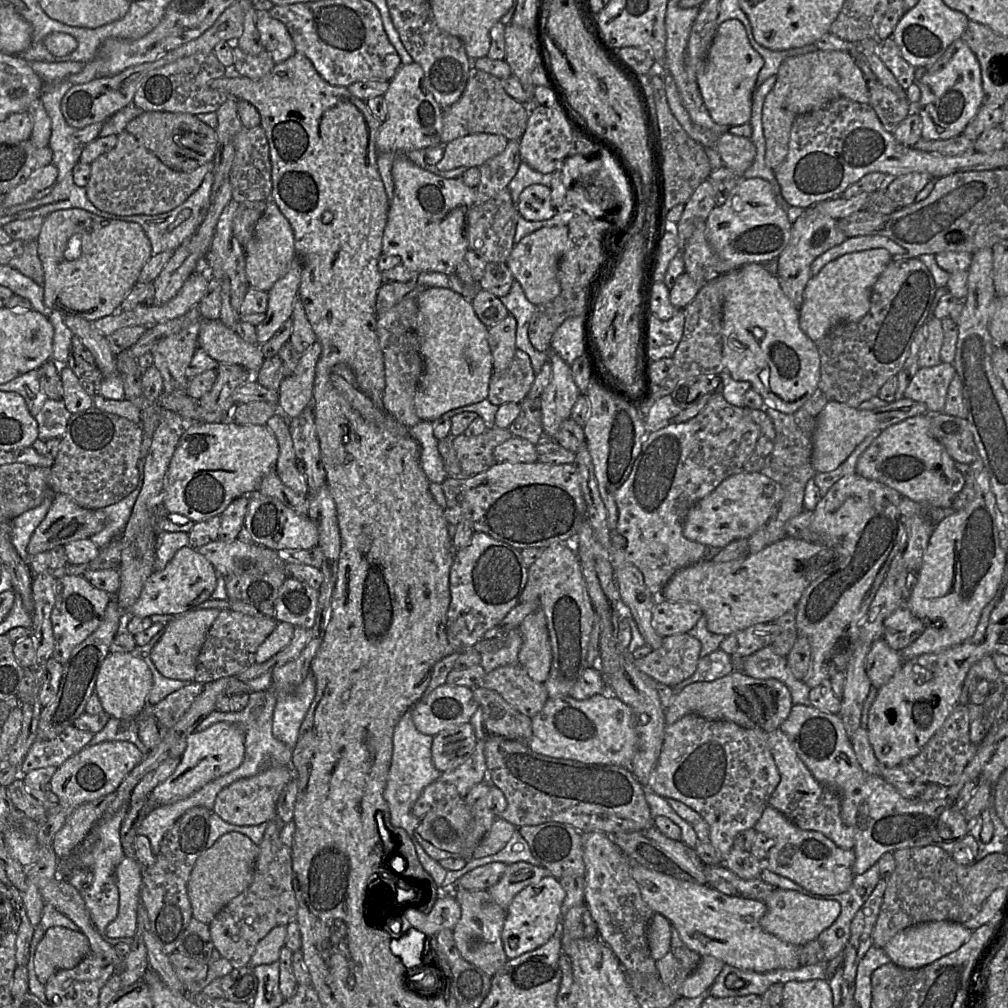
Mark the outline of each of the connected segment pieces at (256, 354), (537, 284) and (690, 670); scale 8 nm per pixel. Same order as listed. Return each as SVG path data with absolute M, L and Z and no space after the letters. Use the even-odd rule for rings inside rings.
M219 320L202 322L198 342L199 347L219 365L239 364L254 374L265 360L259 344L246 342Z
M566 226L539 228L514 245L505 264L521 285L527 299L535 306L551 301L562 292L558 269L561 258L570 246L571 241Z
M687 634L664 637L661 646L633 662L656 682L675 687L692 676L700 659L701 643Z

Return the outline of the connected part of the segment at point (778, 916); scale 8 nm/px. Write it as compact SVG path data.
M775 888L763 902L767 908L760 921L763 930L794 945L804 945L816 939L822 931L833 925L842 909L837 901L817 900L793 890L780 888Z

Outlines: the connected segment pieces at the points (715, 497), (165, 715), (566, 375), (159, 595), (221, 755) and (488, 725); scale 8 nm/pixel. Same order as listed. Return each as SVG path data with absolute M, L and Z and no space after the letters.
M736 472L723 480L687 514L683 535L709 549L721 549L733 541L748 539L771 518L784 497L782 486L760 472Z
M189 682L153 705L152 714L162 727L169 730L178 723L203 690L203 683Z
M549 352L549 360L552 366L551 380L540 400L544 438L553 440L561 423L570 418L581 393L574 382L571 365L553 352Z
M189 546L176 552L161 571L154 571L145 581L137 601L131 606L130 616L145 618L152 615L180 615L209 600L218 585L218 573L213 565Z
M219 722L203 731L195 731L187 738L187 747L180 757L180 763L165 781L149 794L156 805L165 805L183 799L210 781L238 768L245 755L245 731L235 723Z
M476 687L473 689L476 701L484 714L484 725L490 735L530 744L532 719L516 709L496 691Z

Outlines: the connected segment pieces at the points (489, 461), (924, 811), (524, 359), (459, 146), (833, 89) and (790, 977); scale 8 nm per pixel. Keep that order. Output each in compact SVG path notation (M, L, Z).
M492 427L477 436L453 436L453 447L461 469L466 475L488 470L496 462L493 453L497 446L514 437L508 428Z
M794 704L787 719L779 728L791 742L797 756L805 764L814 778L822 785L835 791L840 798L840 813L844 824L853 835L855 861L852 871L860 875L877 864L879 858L887 853L899 849L938 846L951 855L955 845L967 834L969 822L963 811L954 809L954 803L947 798L930 801L902 796L893 786L881 776L866 773L857 761L851 738L848 736L844 724L838 714L824 713L811 705Z
M517 349L505 371L492 373L487 400L498 407L506 403L521 403L535 377L530 357Z
M477 133L454 139L445 145L444 154L435 165L447 171L458 167L479 167L500 154L508 140L499 134Z
M821 51L786 59L779 67L776 82L762 107L765 138L765 165L772 170L784 162L789 149L791 127L798 116L818 110L838 98L869 103L867 79L848 51Z
M823 962L794 970L777 969L767 972L744 971L725 965L708 991L709 995L716 994L719 998L751 994L761 996L775 983L827 980L827 964Z

